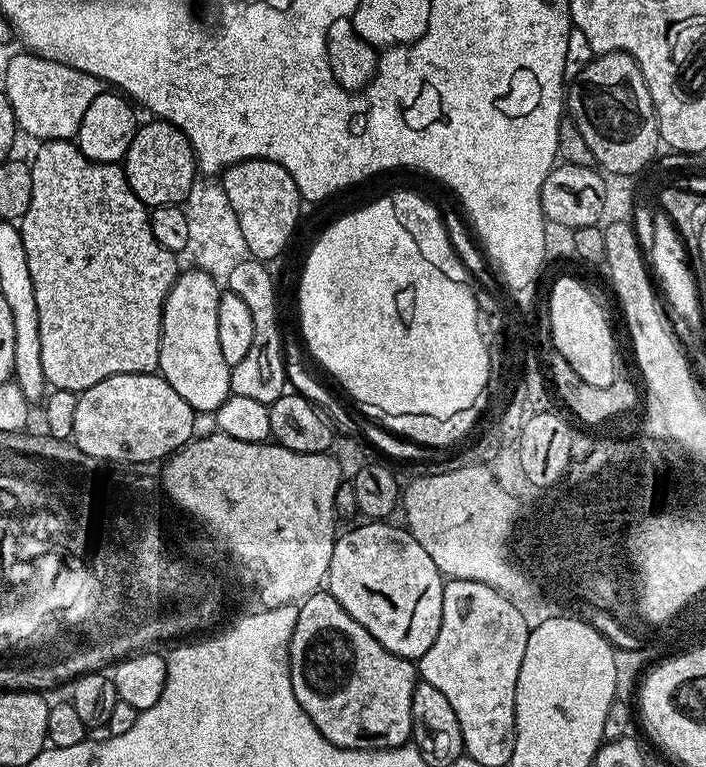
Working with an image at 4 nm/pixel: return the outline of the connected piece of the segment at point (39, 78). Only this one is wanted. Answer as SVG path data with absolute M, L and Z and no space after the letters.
M27 50L10 58L2 90L8 95L14 118L21 133L45 140L72 140L82 126L82 117L94 98L102 91L102 82L82 70L74 70L62 62L47 60Z

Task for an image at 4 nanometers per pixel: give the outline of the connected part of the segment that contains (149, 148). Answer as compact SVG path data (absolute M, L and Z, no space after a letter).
M152 118L149 121L149 124L141 123L137 127L122 161L130 190L149 209L167 204L183 205L198 179L196 156L182 130L164 120Z

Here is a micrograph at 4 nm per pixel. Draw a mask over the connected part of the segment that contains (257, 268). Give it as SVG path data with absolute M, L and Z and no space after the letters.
M246 258L234 266L230 278L226 281L227 291L238 294L242 302L250 310L254 321L254 343L242 362L231 365L232 390L231 395L242 398L254 398L254 402L270 405L279 396L285 395L286 377L284 375L284 346L280 340L280 308L276 305L276 284L268 273L269 265L265 261Z

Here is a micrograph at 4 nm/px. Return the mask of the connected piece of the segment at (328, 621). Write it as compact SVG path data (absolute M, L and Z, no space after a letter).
M317 590L299 605L300 613L294 626L292 640L288 643L288 665L298 706L306 710L310 722L334 746L370 750L371 748L402 748L412 738L410 702L414 686L418 683L418 668L405 656L394 654L366 630L327 590Z

